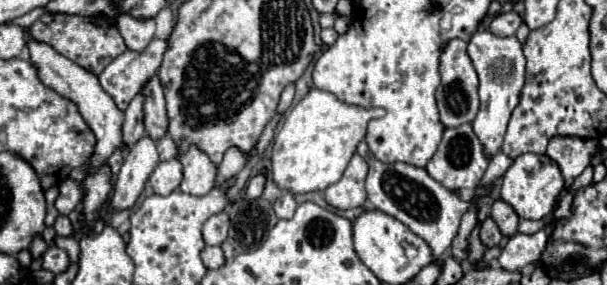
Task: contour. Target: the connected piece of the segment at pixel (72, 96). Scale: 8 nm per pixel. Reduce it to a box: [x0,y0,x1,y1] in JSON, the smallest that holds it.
[26,38,124,182]

